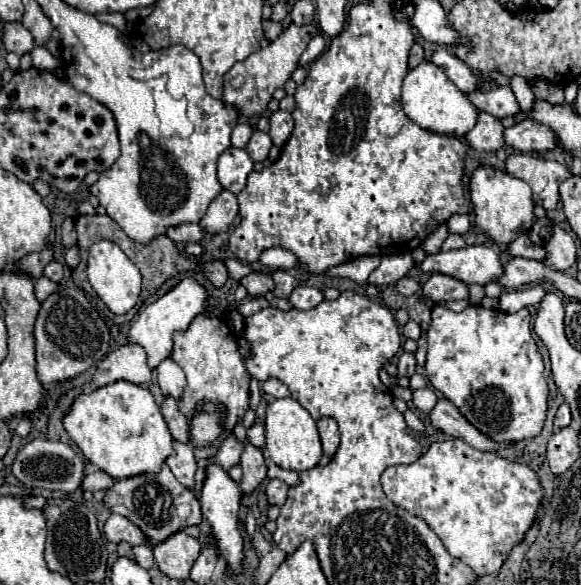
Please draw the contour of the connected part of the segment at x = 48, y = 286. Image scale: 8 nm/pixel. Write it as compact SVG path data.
M41 276L41 278L35 280L35 296L37 296L39 302L43 302L43 300L45 300L49 294L53 294L57 288L59 288L59 286L57 286L55 282L51 282L49 278L45 278L45 276Z

